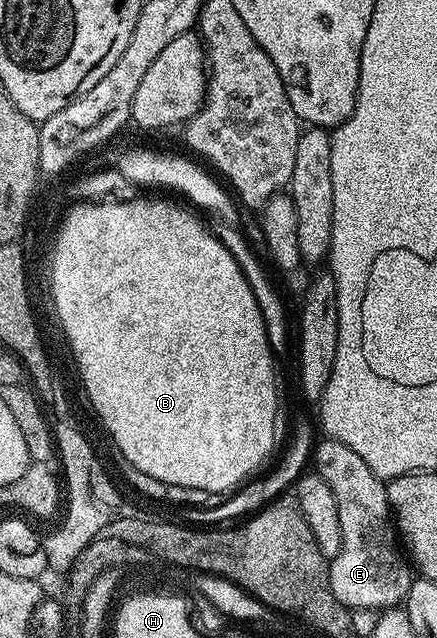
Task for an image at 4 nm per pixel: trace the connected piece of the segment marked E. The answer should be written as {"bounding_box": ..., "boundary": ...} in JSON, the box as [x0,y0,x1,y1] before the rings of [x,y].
{"bounding_box":[315,436,414,612],"boundary":[[[327,436],[321,437],[315,443],[316,466],[315,473],[322,476],[322,480],[334,492],[336,497],[336,511],[338,524],[342,532],[342,544],[338,556],[331,559],[328,575],[330,588],[342,606],[354,610],[375,610],[383,612],[389,608],[396,608],[407,599],[414,581],[414,570],[398,541],[398,531],[394,525],[392,506],[388,502],[388,487],[370,468],[366,468],[366,460],[354,452],[354,448],[346,448],[338,440]]]}

